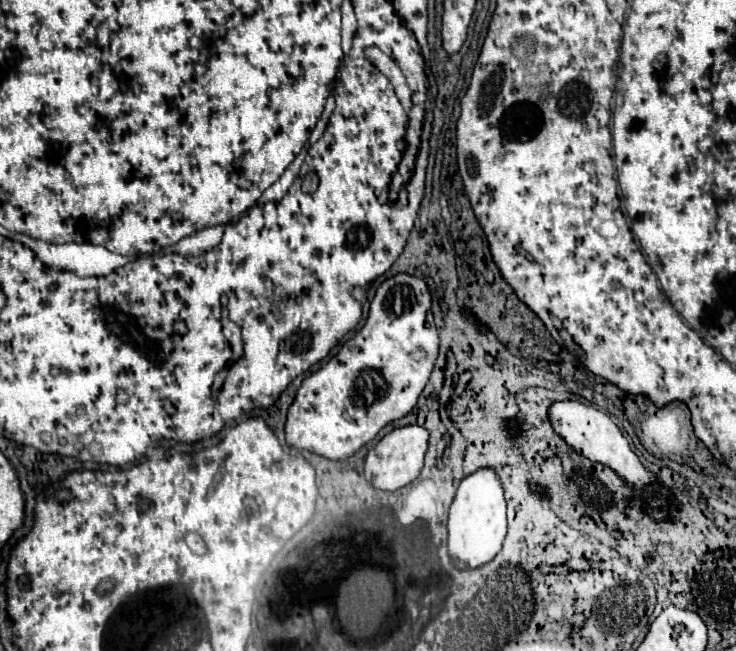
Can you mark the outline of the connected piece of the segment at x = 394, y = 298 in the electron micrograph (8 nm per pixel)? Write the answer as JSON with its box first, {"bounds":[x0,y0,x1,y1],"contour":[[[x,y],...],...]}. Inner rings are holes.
{"bounds":[286,274,438,460],"contour":[[[396,274],[380,284],[370,302],[370,314],[362,330],[336,354],[338,362],[328,362],[318,372],[304,378],[286,418],[286,444],[308,450],[328,460],[346,460],[368,444],[386,424],[404,418],[418,402],[438,356],[438,332],[430,312],[430,292],[424,280],[410,274]]]}

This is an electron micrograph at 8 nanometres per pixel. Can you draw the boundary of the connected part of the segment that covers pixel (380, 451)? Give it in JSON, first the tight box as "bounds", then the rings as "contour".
{"bounds":[364,426,428,490],"contour":[[[404,426],[396,428],[390,434],[386,434],[366,456],[366,466],[364,466],[364,476],[366,480],[378,488],[378,490],[398,490],[412,480],[418,478],[422,464],[424,464],[424,454],[428,450],[428,432],[426,428],[420,426]]]}

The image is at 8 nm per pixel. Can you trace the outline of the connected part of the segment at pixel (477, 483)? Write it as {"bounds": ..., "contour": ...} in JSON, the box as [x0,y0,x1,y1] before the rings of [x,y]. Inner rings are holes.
{"bounds":[448,468,506,570],"contour":[[[480,468],[478,472],[466,476],[458,492],[454,496],[454,502],[450,506],[448,516],[448,554],[452,564],[458,570],[474,570],[490,560],[500,552],[502,542],[506,536],[506,502],[504,502],[504,490],[490,468]]]}

